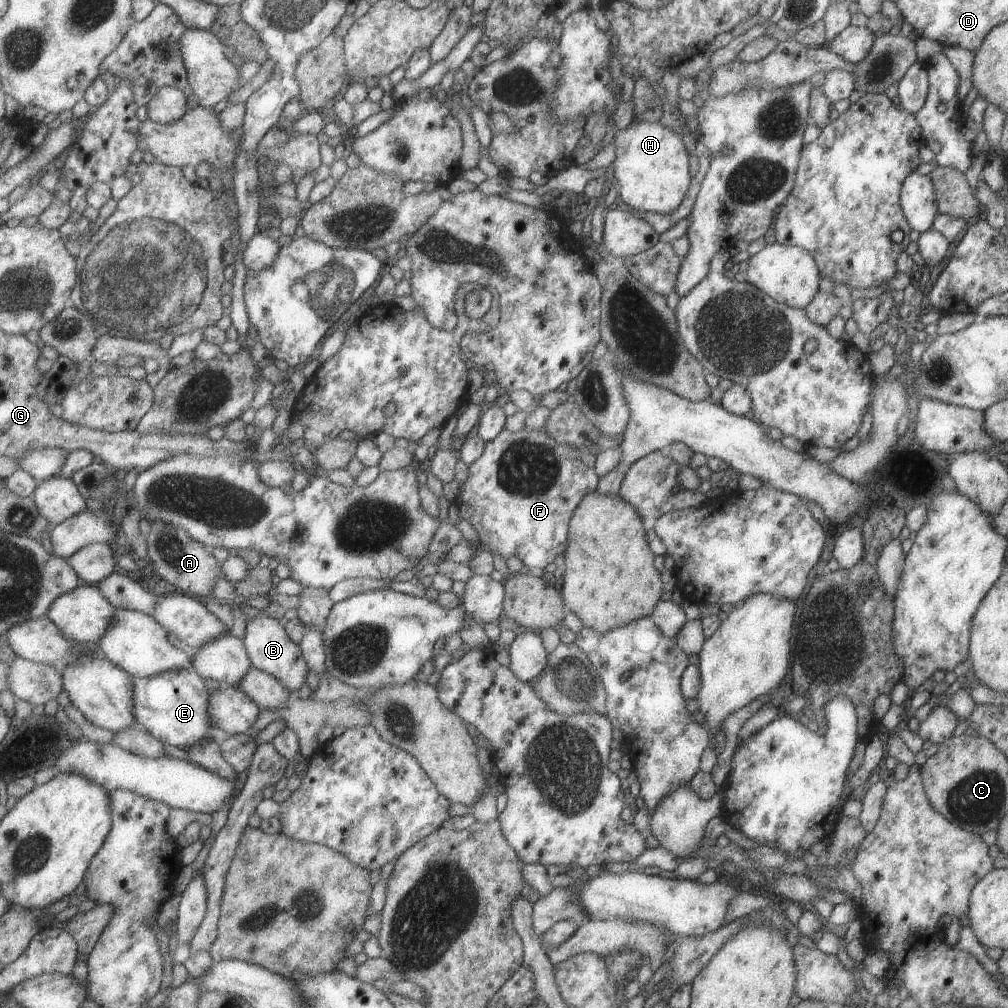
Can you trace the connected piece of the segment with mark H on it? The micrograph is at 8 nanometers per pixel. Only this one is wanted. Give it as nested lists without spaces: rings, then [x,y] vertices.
[[[635,121],[625,128],[614,130],[613,176],[617,184],[617,201],[641,213],[669,214],[685,198],[690,185],[685,146],[675,128],[670,129],[659,121]]]

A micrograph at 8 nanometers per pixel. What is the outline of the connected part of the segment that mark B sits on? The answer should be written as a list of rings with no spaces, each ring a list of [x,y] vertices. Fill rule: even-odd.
[[[261,612],[255,620],[247,623],[243,640],[247,645],[253,667],[278,678],[293,694],[307,684],[307,676],[311,668],[304,658],[303,649],[289,636],[285,625],[279,624],[278,619]]]

